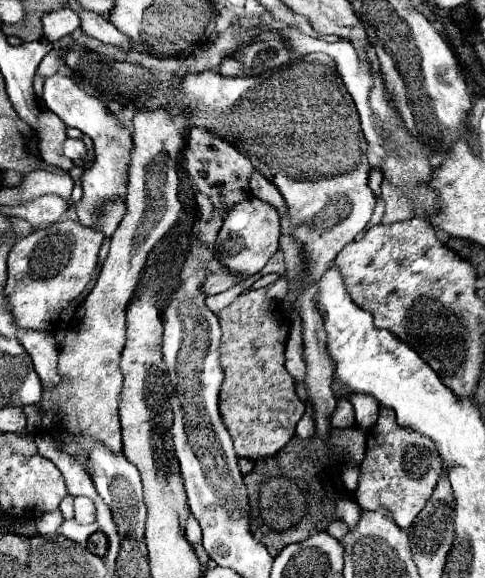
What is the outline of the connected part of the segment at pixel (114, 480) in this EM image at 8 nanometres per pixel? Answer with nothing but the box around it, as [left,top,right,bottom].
[77,437,147,557]

